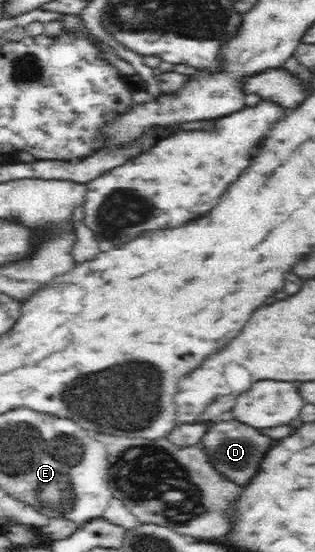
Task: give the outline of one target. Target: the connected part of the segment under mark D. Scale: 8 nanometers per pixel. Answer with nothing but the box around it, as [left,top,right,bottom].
[201,419,270,487]

